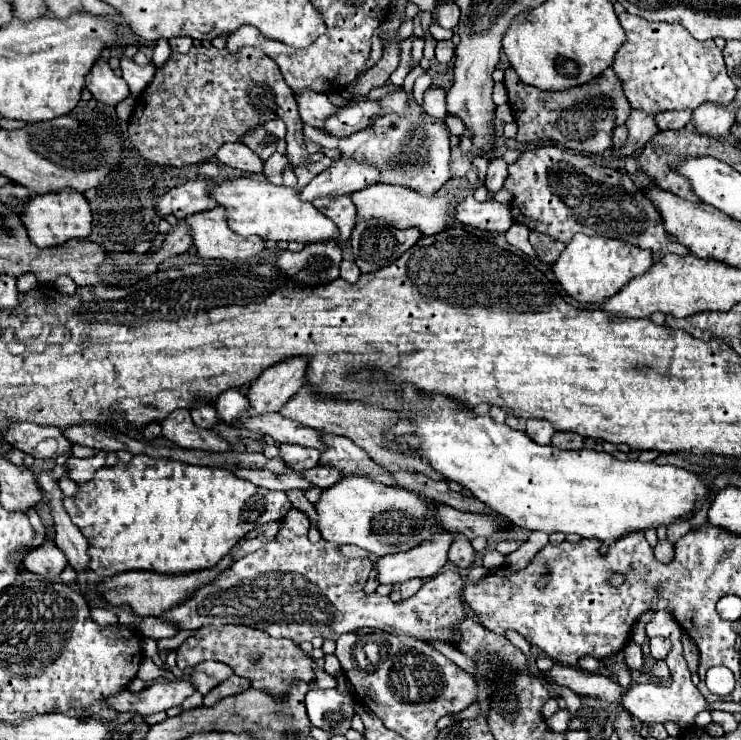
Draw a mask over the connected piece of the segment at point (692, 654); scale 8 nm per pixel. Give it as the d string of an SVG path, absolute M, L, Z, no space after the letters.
M682 636L682 644L684 644L684 658L688 662L690 672L694 674L696 668L698 668L698 648L696 648L696 644L688 636Z

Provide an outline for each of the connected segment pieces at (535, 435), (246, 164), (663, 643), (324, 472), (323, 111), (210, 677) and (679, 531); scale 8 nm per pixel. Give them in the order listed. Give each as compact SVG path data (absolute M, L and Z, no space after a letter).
M538 418L526 420L526 434L538 444L550 444L554 432L556 430L552 428L552 424L548 420L538 420Z
M228 142L228 144L222 144L216 152L216 160L220 164L226 164L226 166L232 166L232 168L238 168L238 170L244 170L244 172L262 172L262 160L246 148L246 144L242 142Z
M650 638L650 654L660 660L660 658L666 658L670 650L670 642L666 638Z
M316 464L316 468L304 470L304 472L300 472L300 476L304 476L304 480L312 482L314 486L330 488L332 484L340 482L346 474L344 474L344 472L340 472L340 470L338 470L338 468L334 468L334 466L322 466L322 464Z
M302 90L298 92L300 96L296 96L296 102L298 102L298 110L300 110L300 116L306 124L310 126L316 126L316 128L322 128L326 118L332 116L338 106L334 106L326 94L316 94L312 90Z
M200 662L194 672L190 682L196 686L198 692L208 694L212 688L216 688L222 680L228 680L228 676L232 676L232 668L228 668L228 664L220 664L220 662Z
M676 520L676 522L672 522L672 524L668 524L668 540L674 544L688 530L690 530L690 522L688 520Z

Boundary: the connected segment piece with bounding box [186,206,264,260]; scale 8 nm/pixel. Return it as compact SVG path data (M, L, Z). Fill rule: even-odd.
M214 208L208 212L198 212L188 216L190 234L194 236L194 246L202 258L224 258L224 260L248 260L264 250L264 240L260 236L244 238L230 230L224 208Z

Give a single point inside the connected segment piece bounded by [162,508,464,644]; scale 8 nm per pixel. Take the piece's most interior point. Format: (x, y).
(291, 588)

